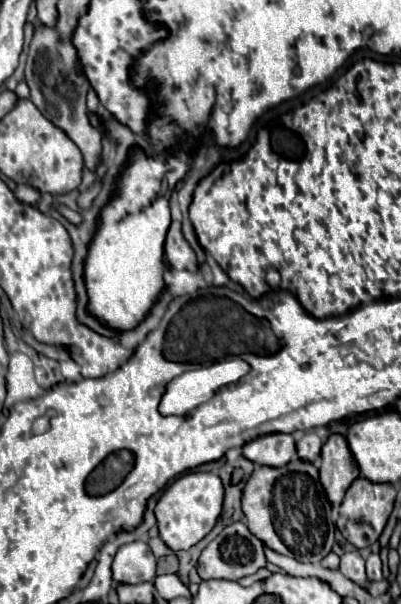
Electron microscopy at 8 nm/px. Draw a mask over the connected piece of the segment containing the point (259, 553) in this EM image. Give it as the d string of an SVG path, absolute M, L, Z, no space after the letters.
M237 521L227 525L201 553L199 563L197 563L197 573L201 579L229 579L229 581L237 581L245 575L253 575L257 569L265 567L267 559L265 559L265 547L263 543L247 529L245 523Z

